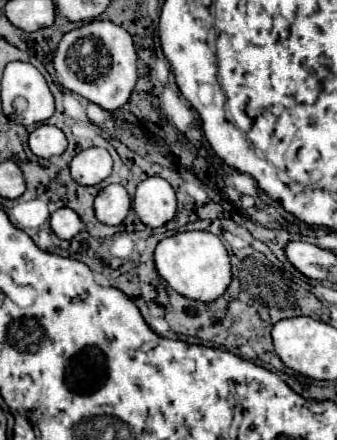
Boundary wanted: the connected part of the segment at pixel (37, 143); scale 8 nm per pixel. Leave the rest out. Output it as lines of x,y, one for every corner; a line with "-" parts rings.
40,125
38,129
34,129
30,133
28,145
36,157
50,159
54,155
62,155
68,147
68,141
66,141
66,135
58,127

